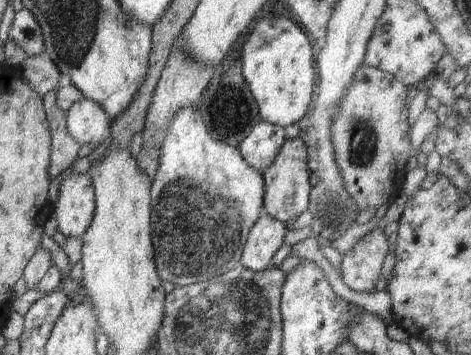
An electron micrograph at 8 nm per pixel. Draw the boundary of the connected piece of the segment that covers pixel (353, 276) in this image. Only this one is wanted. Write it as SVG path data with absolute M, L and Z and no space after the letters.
M382 226L369 231L342 255L340 270L343 282L355 292L373 292L388 252L389 244Z

